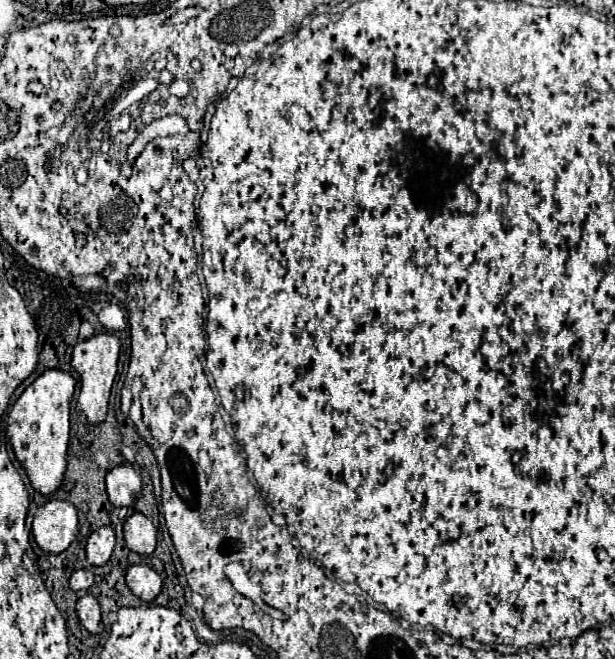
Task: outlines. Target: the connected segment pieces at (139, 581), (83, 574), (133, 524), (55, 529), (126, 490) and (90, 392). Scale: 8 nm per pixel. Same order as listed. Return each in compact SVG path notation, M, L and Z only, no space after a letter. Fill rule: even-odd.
M131 565L125 573L125 583L141 601L153 601L161 591L161 577L147 565Z
M79 569L69 579L69 587L73 591L87 591L91 585L93 585L93 573L89 569Z
M133 513L131 517L127 517L125 525L125 545L141 555L151 555L155 551L157 545L157 529L153 525L151 519L147 519L141 513Z
M49 501L35 511L33 539L47 553L65 551L77 535L77 511L69 501Z
M131 465L113 467L105 477L105 485L109 501L115 507L129 507L141 495L141 477Z
M97 333L91 339L79 341L73 347L71 365L81 377L81 393L77 399L77 409L79 409L79 415L91 425L99 425L105 421L111 385L117 375L117 359L119 359L119 339L111 333Z

